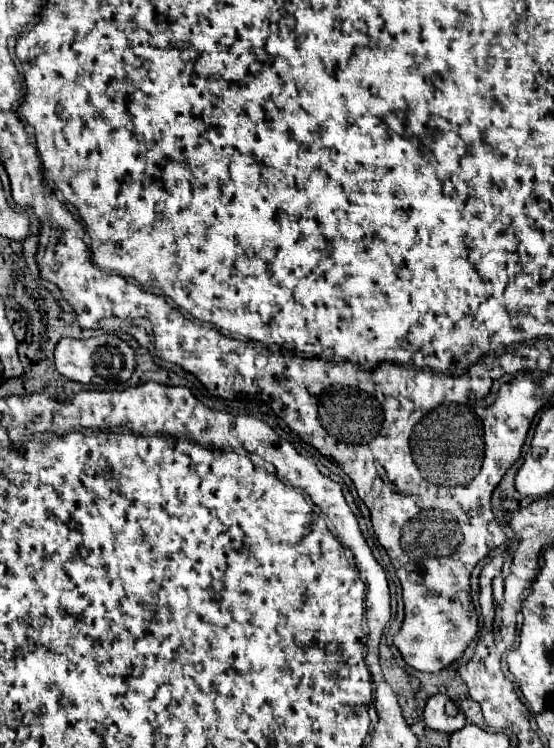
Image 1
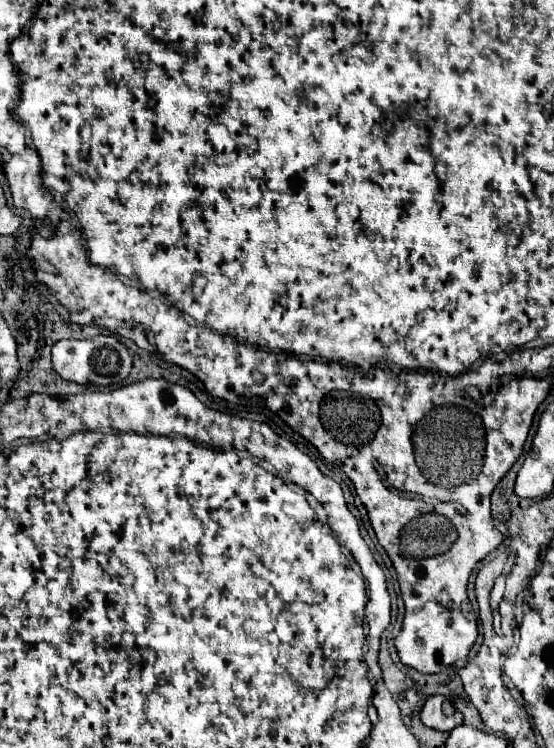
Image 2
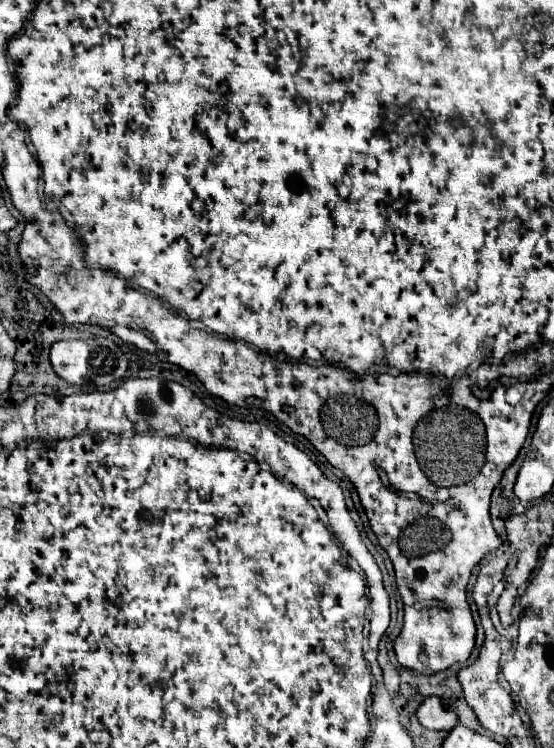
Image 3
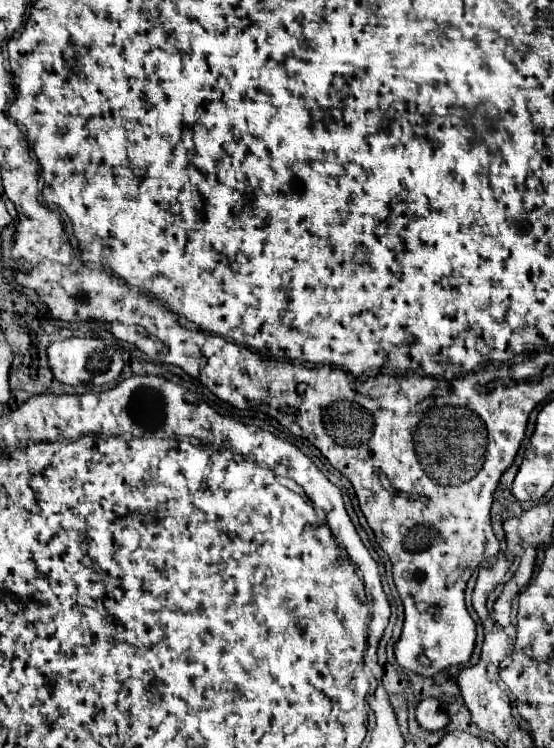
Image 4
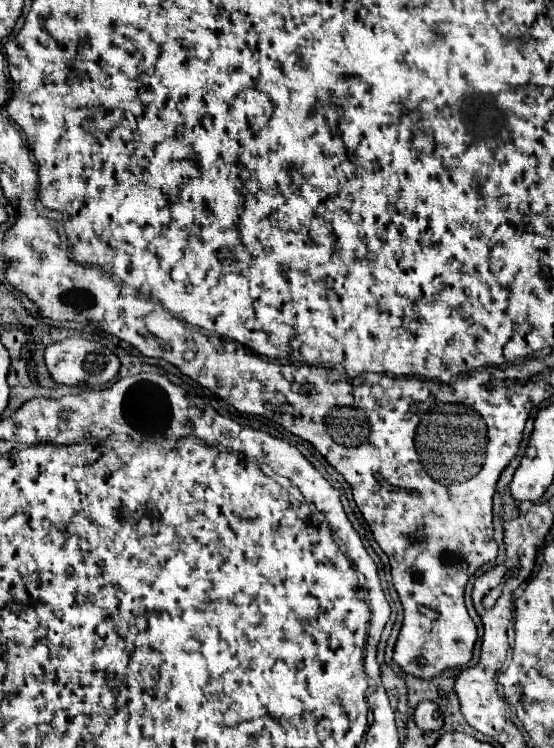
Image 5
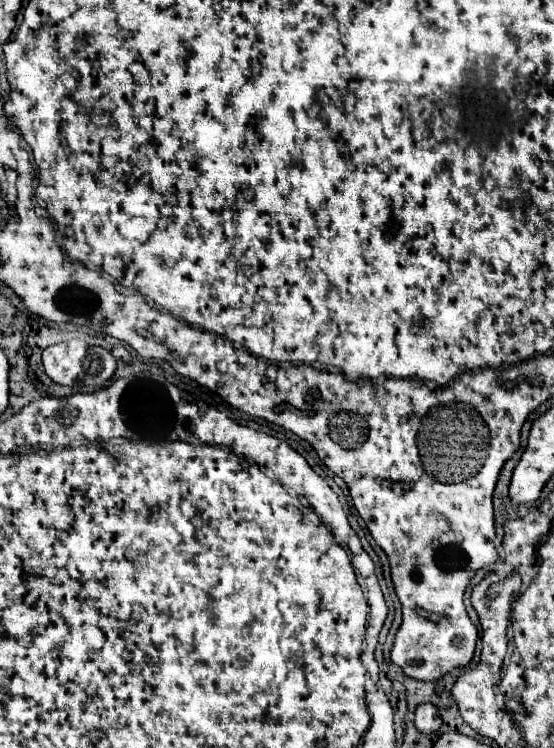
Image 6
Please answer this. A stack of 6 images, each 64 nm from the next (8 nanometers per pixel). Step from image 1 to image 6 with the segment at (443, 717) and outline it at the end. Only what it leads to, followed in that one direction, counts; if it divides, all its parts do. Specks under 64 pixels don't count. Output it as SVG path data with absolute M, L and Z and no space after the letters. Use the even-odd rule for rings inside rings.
M420 704L414 712L414 724L420 732L436 732L442 726L442 718L438 714L438 708L434 704Z

